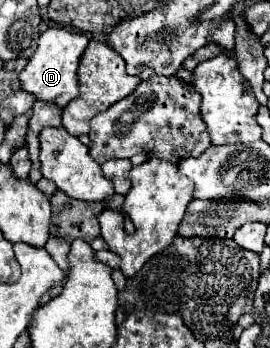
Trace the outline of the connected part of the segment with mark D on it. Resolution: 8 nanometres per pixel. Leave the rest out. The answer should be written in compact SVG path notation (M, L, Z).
M51 26L39 36L39 46L35 54L29 58L25 70L21 72L21 88L35 94L37 100L57 102L59 106L67 106L73 98L79 96L79 80L77 66L89 44L89 38L81 32L75 32L67 26Z

